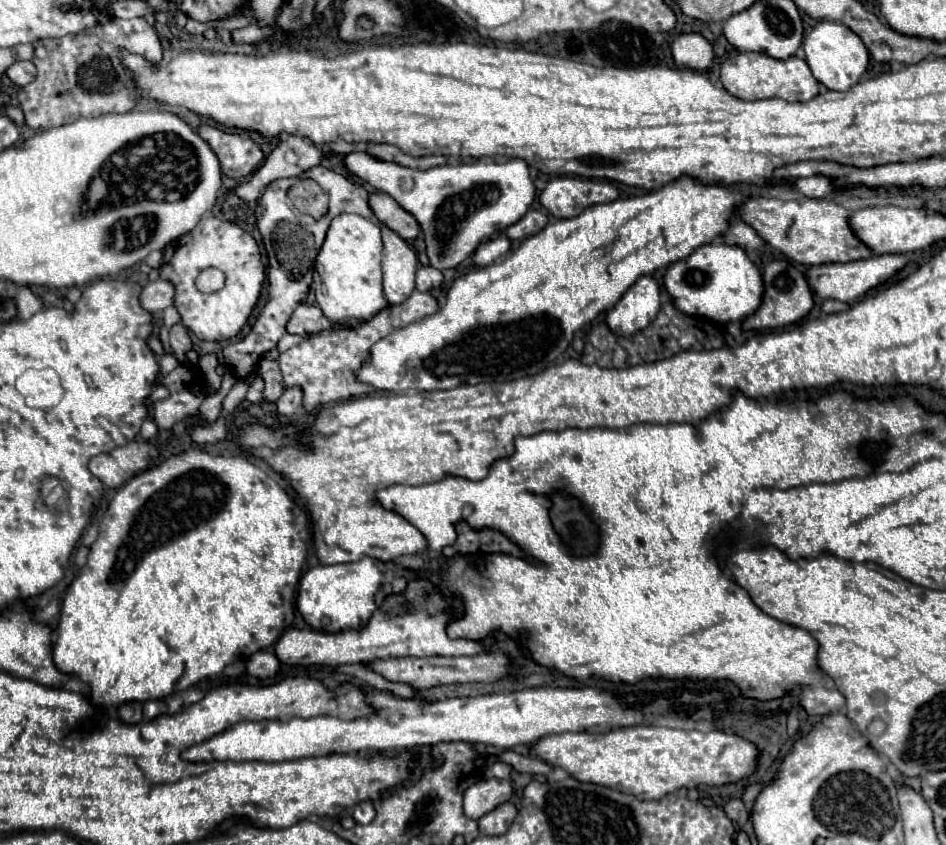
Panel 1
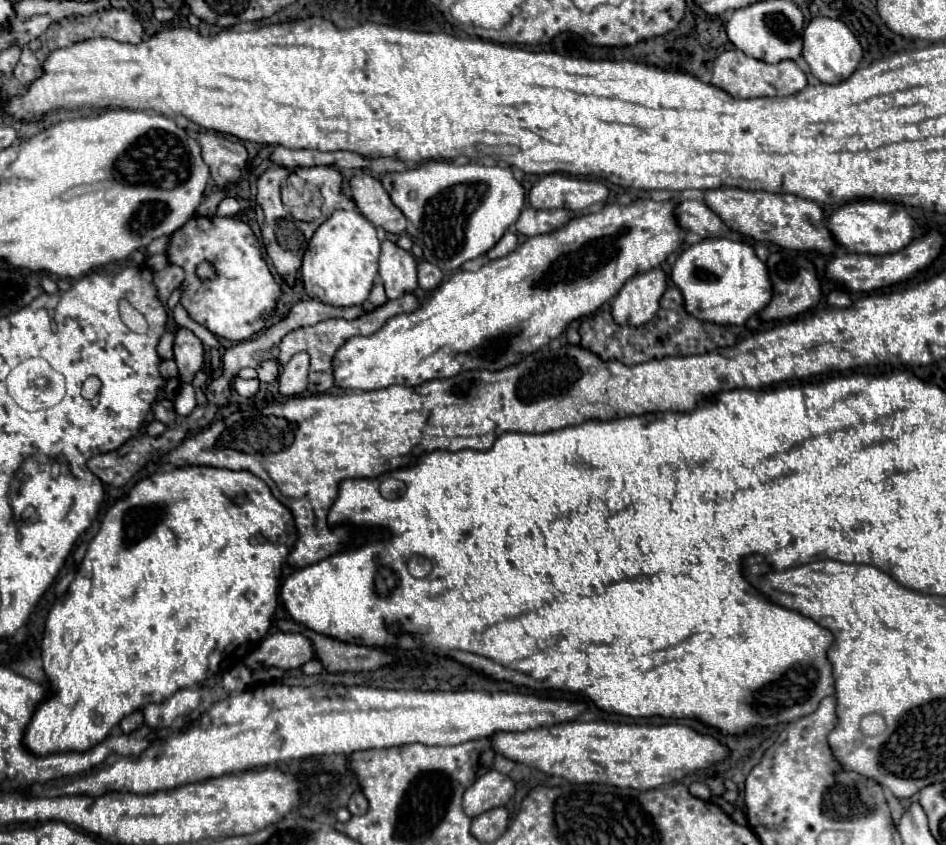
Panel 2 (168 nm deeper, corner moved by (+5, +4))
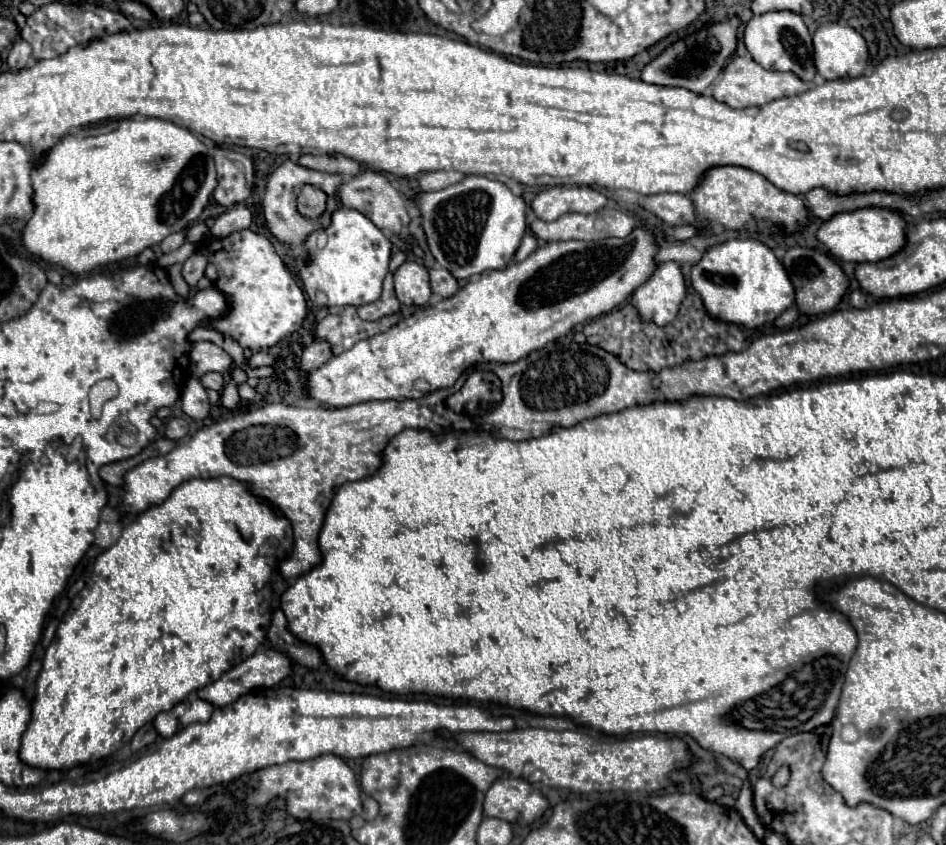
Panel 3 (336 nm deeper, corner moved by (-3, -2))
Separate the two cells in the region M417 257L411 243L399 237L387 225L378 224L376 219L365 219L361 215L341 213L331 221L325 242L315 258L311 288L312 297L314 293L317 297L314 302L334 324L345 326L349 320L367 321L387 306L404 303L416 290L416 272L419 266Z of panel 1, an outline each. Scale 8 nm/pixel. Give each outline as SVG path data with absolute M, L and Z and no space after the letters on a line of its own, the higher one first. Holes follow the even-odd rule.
M341 213L333 218L325 242L315 258L312 297L325 317L334 324L345 326L346 321L364 322L390 306L382 285L382 236L376 219Z
M380 224L382 236L382 285L390 306L404 303L416 290L417 253L411 243Z

